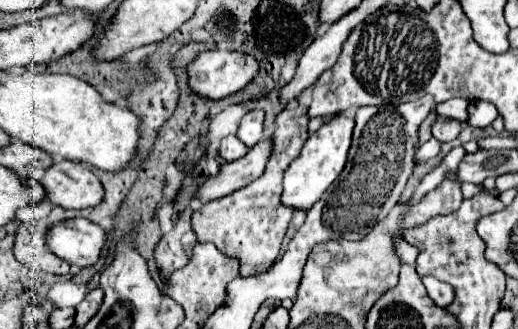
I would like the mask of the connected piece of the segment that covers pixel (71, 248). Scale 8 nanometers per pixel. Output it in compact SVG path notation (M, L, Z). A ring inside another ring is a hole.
M86 218L54 222L48 226L46 234L46 248L58 258L76 266L96 264L106 240L106 232Z

